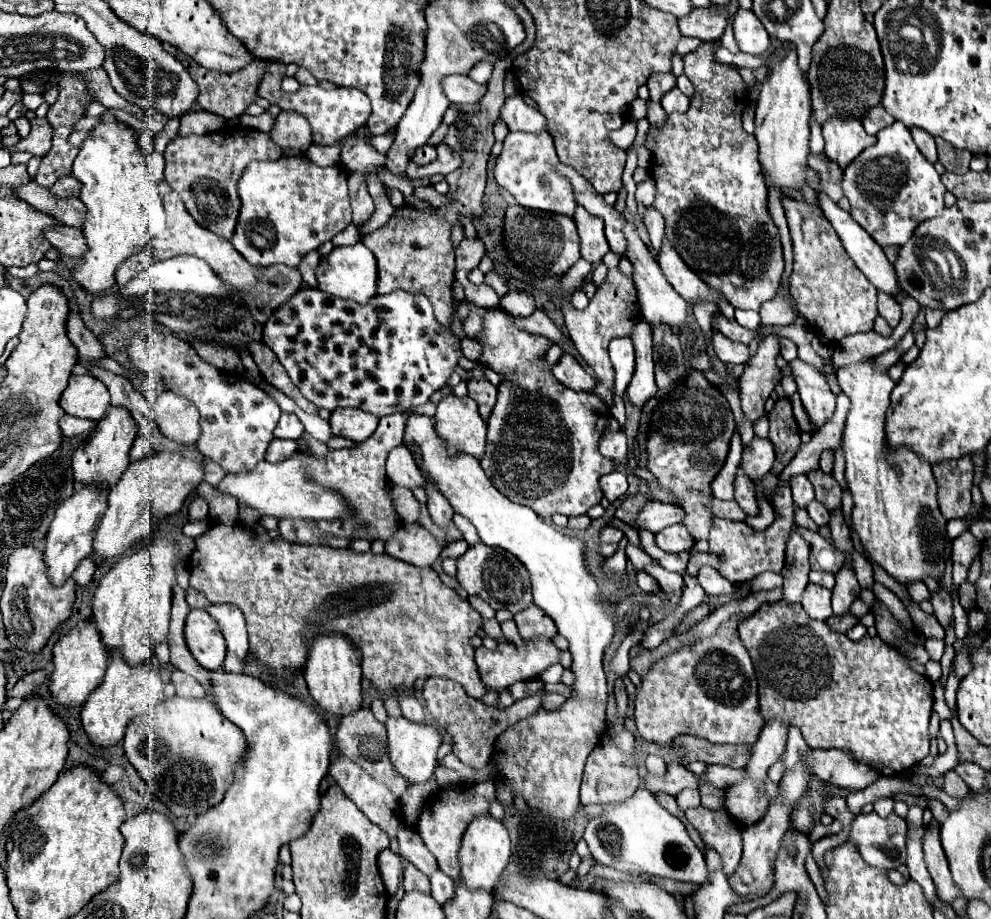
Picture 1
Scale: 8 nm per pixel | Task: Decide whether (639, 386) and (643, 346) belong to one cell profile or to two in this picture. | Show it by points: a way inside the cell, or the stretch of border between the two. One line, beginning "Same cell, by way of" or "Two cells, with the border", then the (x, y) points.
Same cell, by way of (644, 366)

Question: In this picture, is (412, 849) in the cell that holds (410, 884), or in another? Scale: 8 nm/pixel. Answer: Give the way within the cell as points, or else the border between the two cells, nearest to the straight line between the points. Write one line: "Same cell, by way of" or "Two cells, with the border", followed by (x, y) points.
Two cells, with the border (405, 862), (414, 864), (421, 872), (423, 872), (423, 874), (426, 874), (429, 877)

